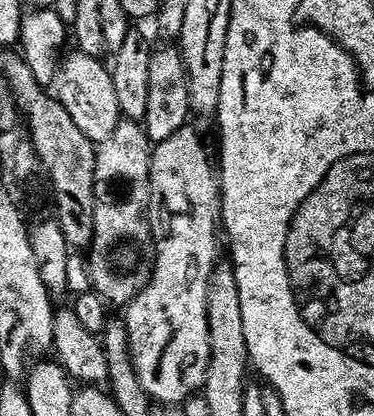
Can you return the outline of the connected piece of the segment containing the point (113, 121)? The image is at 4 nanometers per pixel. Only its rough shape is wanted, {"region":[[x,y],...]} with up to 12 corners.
{"region":[[78,49],[62,60],[59,104],[92,143],[121,118],[108,64]]}

